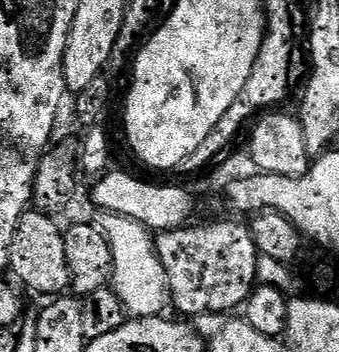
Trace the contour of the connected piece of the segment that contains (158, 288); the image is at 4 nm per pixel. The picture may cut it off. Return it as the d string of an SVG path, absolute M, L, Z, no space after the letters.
M119 213L101 214L96 224L106 234L114 256L114 275L112 288L118 296L127 314L135 317L157 317L168 305L170 288L166 282L166 272L160 263L158 253L154 250L154 237L151 230L141 225L136 219Z

